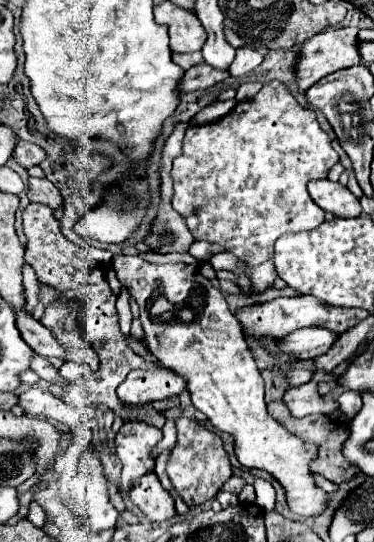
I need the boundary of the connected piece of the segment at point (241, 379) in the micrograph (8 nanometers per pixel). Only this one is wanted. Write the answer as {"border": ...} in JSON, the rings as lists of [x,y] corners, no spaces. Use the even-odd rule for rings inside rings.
{"border":[[[114,255],[112,269],[120,285],[140,305],[140,321],[146,331],[150,353],[166,367],[188,381],[188,391],[196,409],[218,429],[234,437],[236,459],[244,467],[268,471],[286,491],[292,513],[302,517],[320,515],[326,509],[328,493],[316,487],[310,463],[318,457],[318,447],[292,435],[280,421],[268,415],[264,403],[264,379],[254,363],[236,317],[230,313],[222,293],[202,277],[194,265],[152,265],[142,257]],[[152,291],[158,291],[174,305],[172,317],[152,317]]]}

